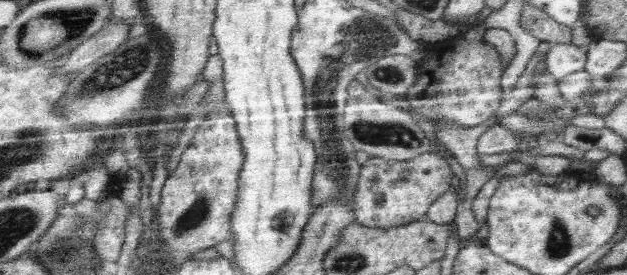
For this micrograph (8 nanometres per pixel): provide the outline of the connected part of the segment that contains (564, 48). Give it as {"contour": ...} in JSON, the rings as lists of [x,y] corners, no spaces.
{"contour":[[[552,44],[544,60],[546,69],[557,80],[567,77],[573,72],[580,72],[586,66],[586,48],[578,48],[573,44]]]}

